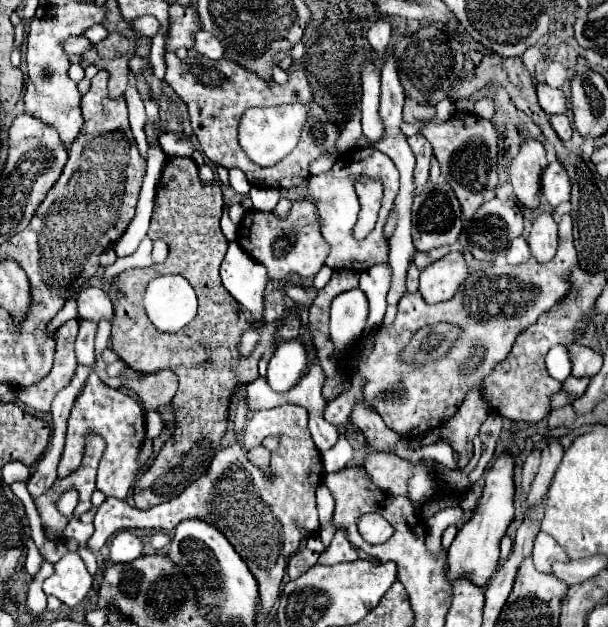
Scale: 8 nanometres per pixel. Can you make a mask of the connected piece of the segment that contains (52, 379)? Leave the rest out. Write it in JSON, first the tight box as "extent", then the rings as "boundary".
{"extent":[16,320,78,412],"boundary":[[[68,320],[56,330],[56,354],[54,354],[54,366],[52,370],[36,384],[26,388],[16,388],[16,398],[36,410],[36,412],[50,412],[54,396],[66,388],[74,376],[74,370],[78,366],[74,356],[74,340],[78,336],[78,320]]]}

